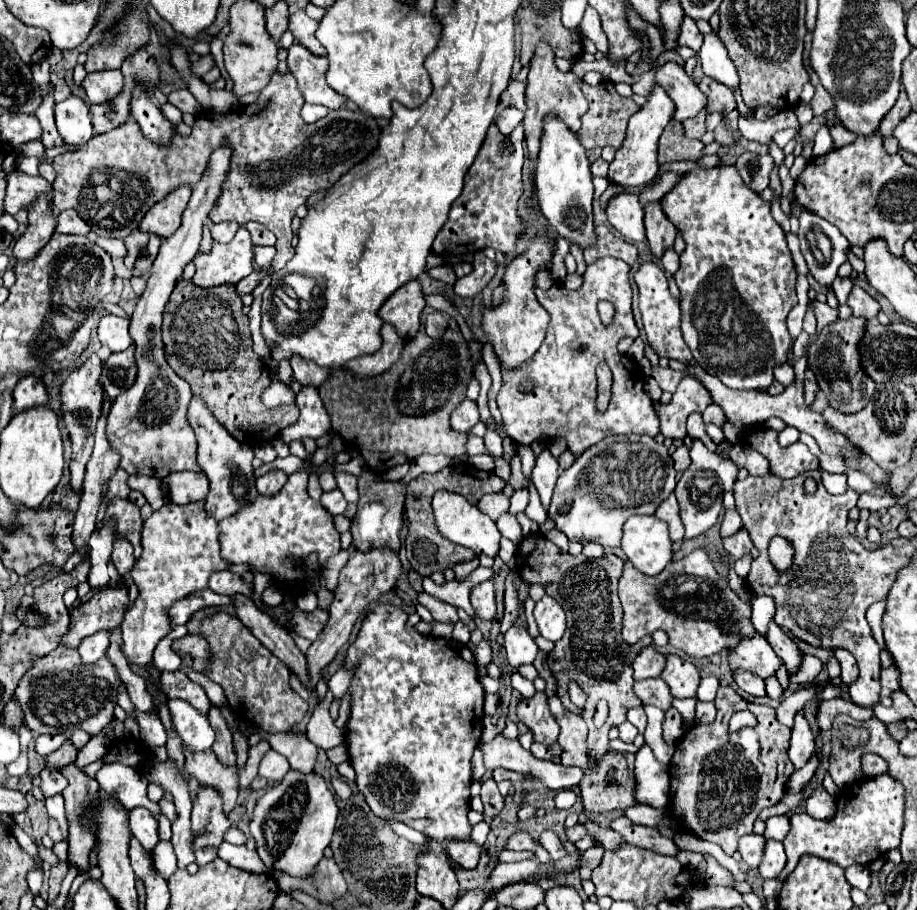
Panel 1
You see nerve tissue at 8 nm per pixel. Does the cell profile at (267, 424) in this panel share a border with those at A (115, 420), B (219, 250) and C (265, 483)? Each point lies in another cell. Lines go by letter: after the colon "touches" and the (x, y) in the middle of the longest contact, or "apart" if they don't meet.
A: touches (164, 346)
B: touches (211, 287)
C: apart

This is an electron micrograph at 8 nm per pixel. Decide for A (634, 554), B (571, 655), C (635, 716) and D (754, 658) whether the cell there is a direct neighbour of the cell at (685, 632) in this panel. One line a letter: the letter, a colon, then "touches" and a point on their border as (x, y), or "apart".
A: touches (646, 573)
B: touches (623, 611)
C: apart
D: touches (740, 640)

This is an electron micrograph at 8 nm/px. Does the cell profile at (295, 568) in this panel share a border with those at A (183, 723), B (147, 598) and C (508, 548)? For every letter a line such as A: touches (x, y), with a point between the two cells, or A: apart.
A: apart
B: touches (219, 545)
C: apart

